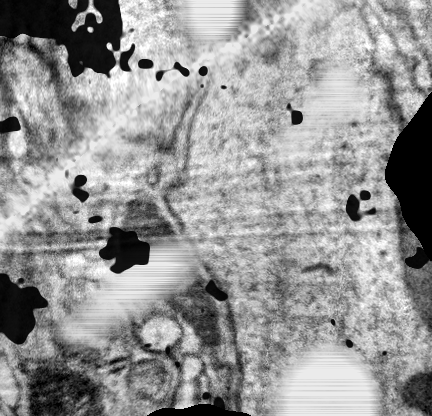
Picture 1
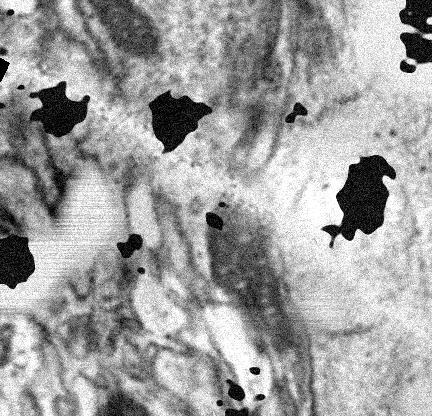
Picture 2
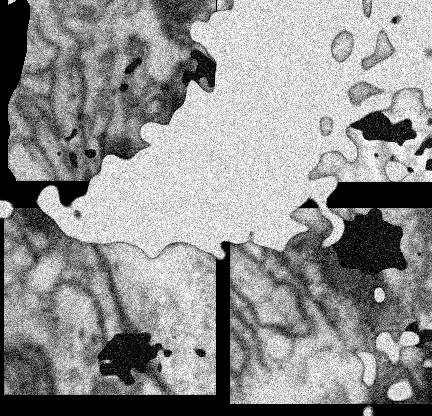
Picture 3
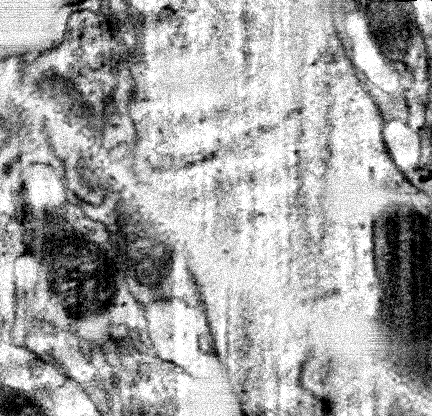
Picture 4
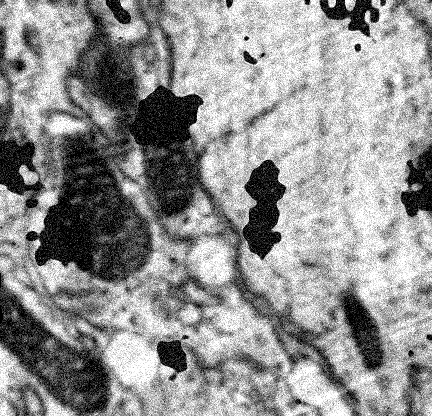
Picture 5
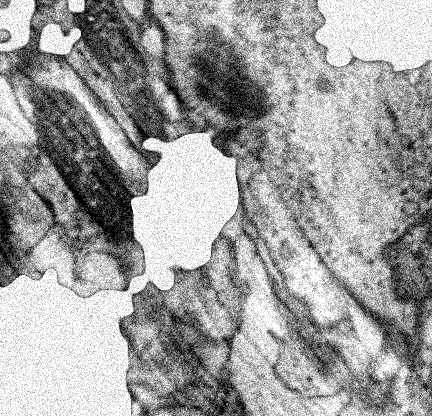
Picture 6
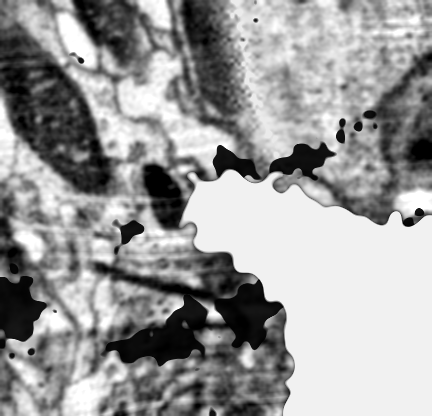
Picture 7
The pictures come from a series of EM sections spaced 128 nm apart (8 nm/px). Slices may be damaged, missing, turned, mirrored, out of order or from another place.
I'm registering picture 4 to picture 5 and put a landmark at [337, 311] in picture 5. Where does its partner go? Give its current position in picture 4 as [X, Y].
[291, 368]

